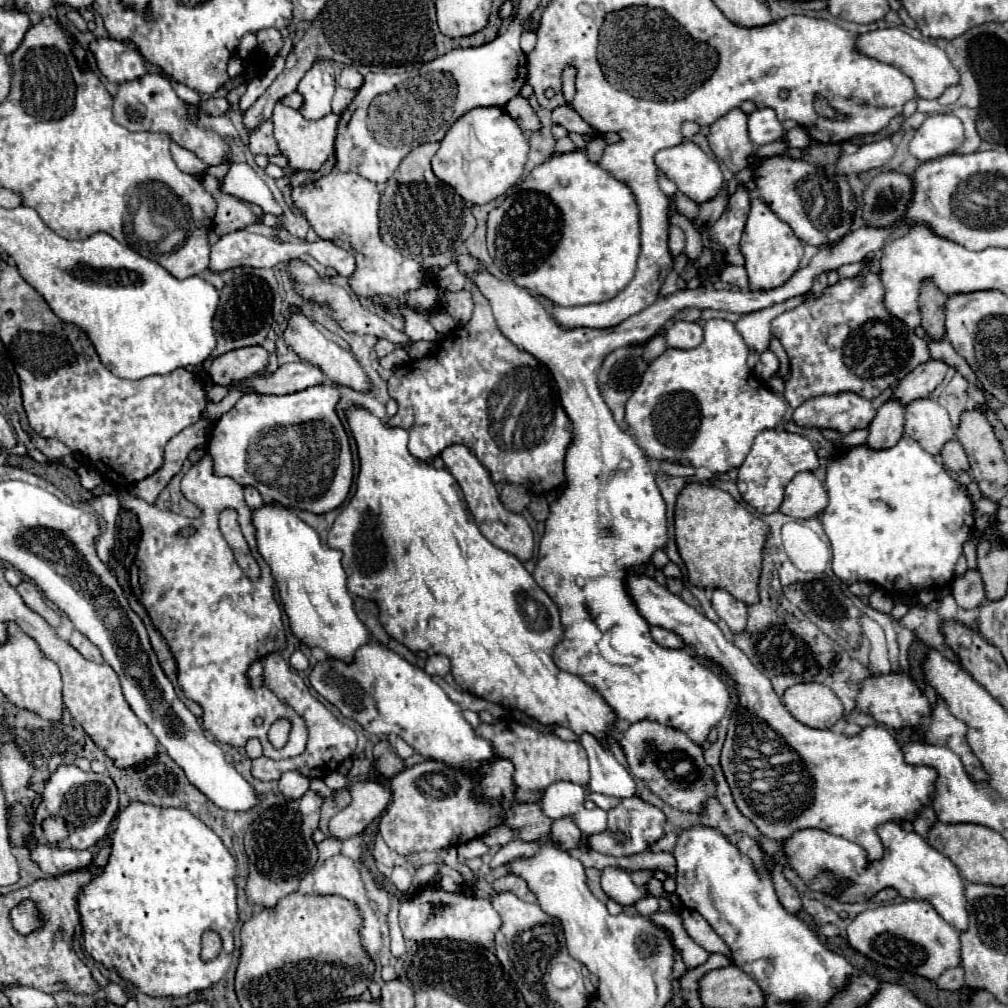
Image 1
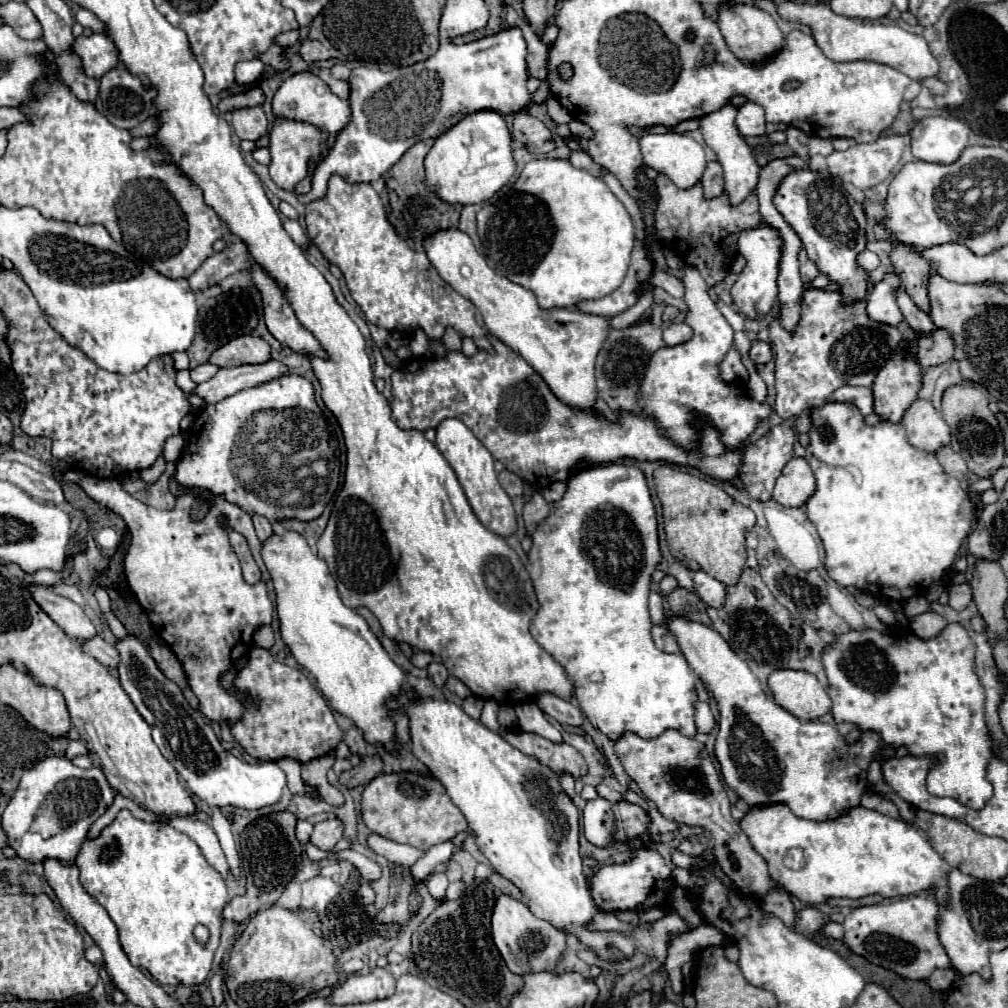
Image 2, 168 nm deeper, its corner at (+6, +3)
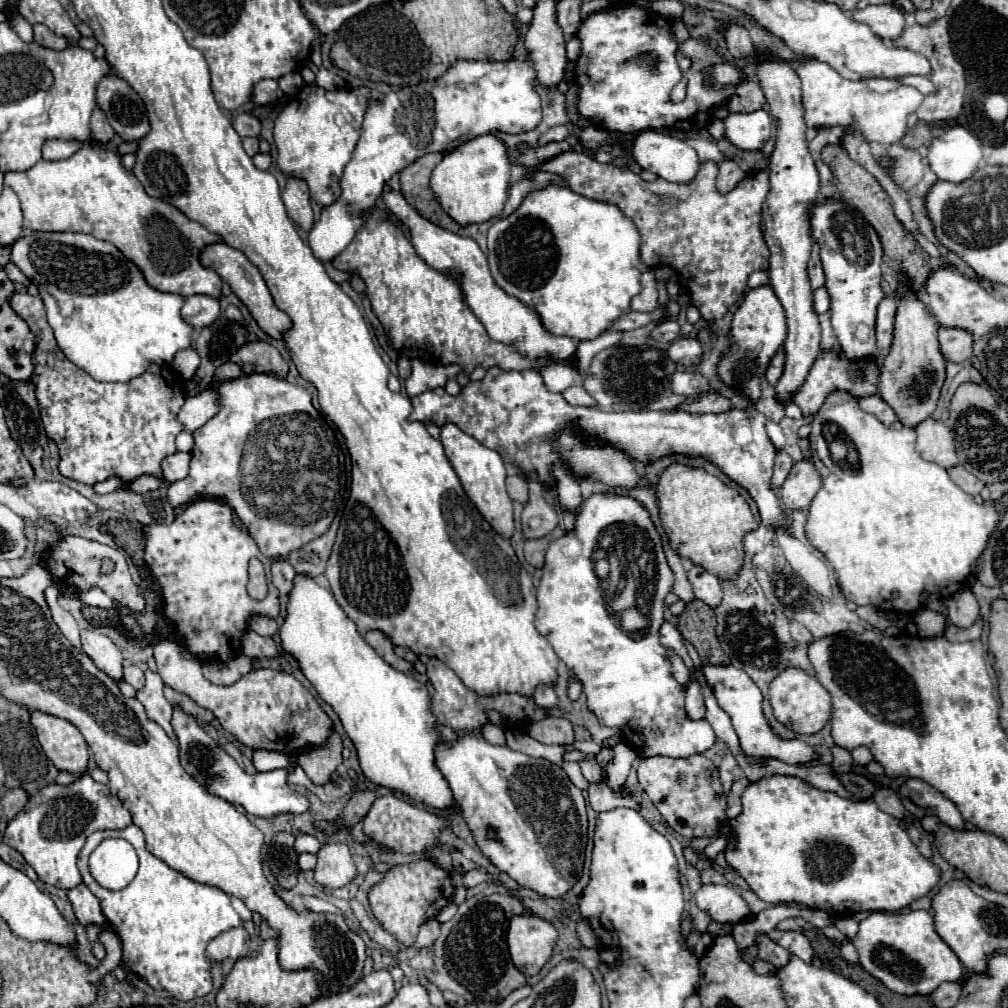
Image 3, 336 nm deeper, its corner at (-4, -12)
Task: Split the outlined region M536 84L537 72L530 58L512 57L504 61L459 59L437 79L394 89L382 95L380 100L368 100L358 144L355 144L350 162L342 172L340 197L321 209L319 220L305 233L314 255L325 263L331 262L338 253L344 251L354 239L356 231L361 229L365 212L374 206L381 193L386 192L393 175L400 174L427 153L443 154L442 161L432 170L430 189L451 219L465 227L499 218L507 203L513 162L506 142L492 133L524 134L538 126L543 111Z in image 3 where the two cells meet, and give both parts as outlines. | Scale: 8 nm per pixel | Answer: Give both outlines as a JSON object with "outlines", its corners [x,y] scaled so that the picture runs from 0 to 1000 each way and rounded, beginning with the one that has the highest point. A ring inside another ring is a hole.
{"outlines":[[[[508,57],[500,61],[455,59],[434,78],[391,88],[379,94],[377,99],[365,99],[355,143],[352,143],[347,161],[339,171],[337,195],[318,207],[316,218],[303,231],[303,237],[312,253],[322,261],[328,260],[335,251],[341,249],[351,237],[353,229],[358,227],[362,210],[371,204],[378,191],[383,190],[383,185],[390,174],[397,173],[413,158],[429,151],[442,154],[476,134],[489,131],[520,133],[532,127],[539,115],[537,96],[533,92],[532,83],[533,71],[526,58]]],[[[484,132],[467,138],[439,154],[431,166],[427,177],[427,188],[439,209],[452,221],[461,225],[481,221],[495,216],[502,204],[507,185],[506,170],[509,168],[504,145],[500,139]]]]}

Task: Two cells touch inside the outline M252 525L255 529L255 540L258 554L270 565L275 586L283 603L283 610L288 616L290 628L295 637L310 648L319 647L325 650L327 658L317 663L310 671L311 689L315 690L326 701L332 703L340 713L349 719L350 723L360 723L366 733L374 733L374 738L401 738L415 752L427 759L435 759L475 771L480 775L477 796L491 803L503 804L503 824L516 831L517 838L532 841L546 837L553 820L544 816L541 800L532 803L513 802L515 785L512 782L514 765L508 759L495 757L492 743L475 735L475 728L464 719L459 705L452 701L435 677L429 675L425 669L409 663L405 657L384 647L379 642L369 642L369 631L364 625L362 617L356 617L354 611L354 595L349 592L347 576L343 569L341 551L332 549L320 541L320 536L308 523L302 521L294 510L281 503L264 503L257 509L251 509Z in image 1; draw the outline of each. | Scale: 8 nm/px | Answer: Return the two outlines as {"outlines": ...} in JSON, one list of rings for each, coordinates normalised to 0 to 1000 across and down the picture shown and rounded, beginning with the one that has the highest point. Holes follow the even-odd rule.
{"outlines":[[[[262,499],[255,505],[249,505],[250,521],[253,525],[253,536],[256,550],[268,561],[273,581],[281,598],[281,605],[286,611],[288,623],[293,632],[308,643],[316,642],[324,651],[349,656],[356,642],[366,637],[366,626],[359,612],[353,612],[351,590],[346,587],[344,571],[340,564],[338,547],[329,545],[317,537],[317,532],[306,519],[300,517],[292,506],[279,499]]],[[[365,637],[354,644],[349,656],[327,651],[314,656],[307,671],[309,684],[329,697],[347,717],[353,715],[363,727],[375,729],[371,732],[398,732],[424,753],[473,766],[476,769],[473,790],[499,798],[499,817],[510,822],[513,831],[528,834],[544,828],[549,813],[540,810],[537,794],[509,796],[510,759],[504,753],[491,751],[488,737],[471,729],[471,722],[460,713],[457,701],[442,689],[437,678],[422,664],[406,658],[379,638]]]]}

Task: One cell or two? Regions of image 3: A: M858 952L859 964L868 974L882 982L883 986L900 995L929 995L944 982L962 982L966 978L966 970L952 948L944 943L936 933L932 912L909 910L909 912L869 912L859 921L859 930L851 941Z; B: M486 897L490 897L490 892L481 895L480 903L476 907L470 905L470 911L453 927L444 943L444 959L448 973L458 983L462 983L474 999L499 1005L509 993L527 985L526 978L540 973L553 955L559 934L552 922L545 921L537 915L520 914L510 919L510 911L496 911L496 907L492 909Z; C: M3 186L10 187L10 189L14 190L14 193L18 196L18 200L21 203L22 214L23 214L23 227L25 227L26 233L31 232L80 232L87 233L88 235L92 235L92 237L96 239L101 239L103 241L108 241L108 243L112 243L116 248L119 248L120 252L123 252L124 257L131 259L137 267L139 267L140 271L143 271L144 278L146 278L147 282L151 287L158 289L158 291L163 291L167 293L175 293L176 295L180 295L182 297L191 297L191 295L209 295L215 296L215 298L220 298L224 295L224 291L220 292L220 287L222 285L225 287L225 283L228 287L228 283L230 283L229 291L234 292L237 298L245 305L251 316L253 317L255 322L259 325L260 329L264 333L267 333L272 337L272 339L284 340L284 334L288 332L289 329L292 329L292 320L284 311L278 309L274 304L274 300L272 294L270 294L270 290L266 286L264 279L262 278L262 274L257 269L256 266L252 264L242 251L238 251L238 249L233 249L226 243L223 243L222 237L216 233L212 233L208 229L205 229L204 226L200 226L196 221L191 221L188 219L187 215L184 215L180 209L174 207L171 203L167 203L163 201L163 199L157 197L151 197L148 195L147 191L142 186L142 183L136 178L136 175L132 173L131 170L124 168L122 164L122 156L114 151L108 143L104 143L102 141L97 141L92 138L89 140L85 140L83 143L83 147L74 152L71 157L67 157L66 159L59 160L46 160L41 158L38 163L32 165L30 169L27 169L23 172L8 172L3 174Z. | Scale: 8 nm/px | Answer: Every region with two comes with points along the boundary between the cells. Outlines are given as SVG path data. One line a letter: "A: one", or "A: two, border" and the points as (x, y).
A: one
B: two, border (510, 919), (506, 930), (506, 944), (509, 956), (511, 962), (527, 977)
C: two, border (222, 242), (209, 245), (199, 255), (199, 259), (206, 266), (210, 266), (224, 283)

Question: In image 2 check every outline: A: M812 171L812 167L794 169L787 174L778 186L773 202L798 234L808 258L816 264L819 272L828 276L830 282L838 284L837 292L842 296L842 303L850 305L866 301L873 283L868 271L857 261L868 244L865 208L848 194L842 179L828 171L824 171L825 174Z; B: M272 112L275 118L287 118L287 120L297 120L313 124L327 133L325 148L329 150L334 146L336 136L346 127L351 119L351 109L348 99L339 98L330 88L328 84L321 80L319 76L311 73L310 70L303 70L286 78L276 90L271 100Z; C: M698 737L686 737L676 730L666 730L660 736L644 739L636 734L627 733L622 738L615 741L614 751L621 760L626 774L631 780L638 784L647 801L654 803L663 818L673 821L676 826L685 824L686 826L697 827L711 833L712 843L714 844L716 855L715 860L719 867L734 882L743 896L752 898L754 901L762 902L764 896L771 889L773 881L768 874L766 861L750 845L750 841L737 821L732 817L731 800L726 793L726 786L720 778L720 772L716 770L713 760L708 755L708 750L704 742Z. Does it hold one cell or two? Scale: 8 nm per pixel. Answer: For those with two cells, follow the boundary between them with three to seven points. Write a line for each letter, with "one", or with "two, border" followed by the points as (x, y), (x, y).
A: one
B: one
C: one

